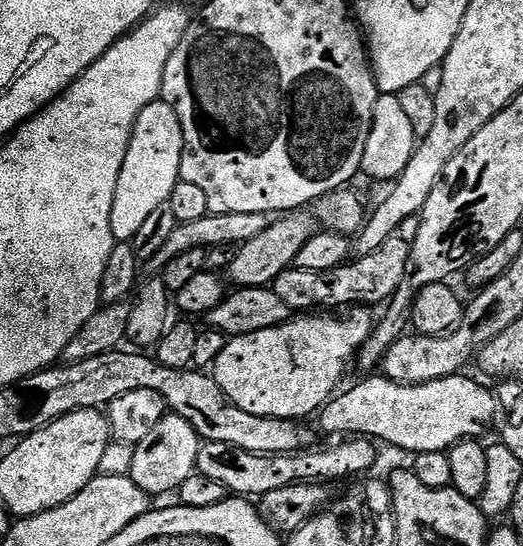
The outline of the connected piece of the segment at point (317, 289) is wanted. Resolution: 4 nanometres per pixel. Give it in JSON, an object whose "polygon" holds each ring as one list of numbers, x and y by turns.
{"polygon":[[401,234,387,237,379,249,367,253,367,257,350,258,340,263,335,269,320,271,319,269,299,269,297,266,287,267,271,284,275,297,287,305,290,312,309,313,314,309,348,309,354,305,388,304,399,289,403,277,407,273,410,240]]}

